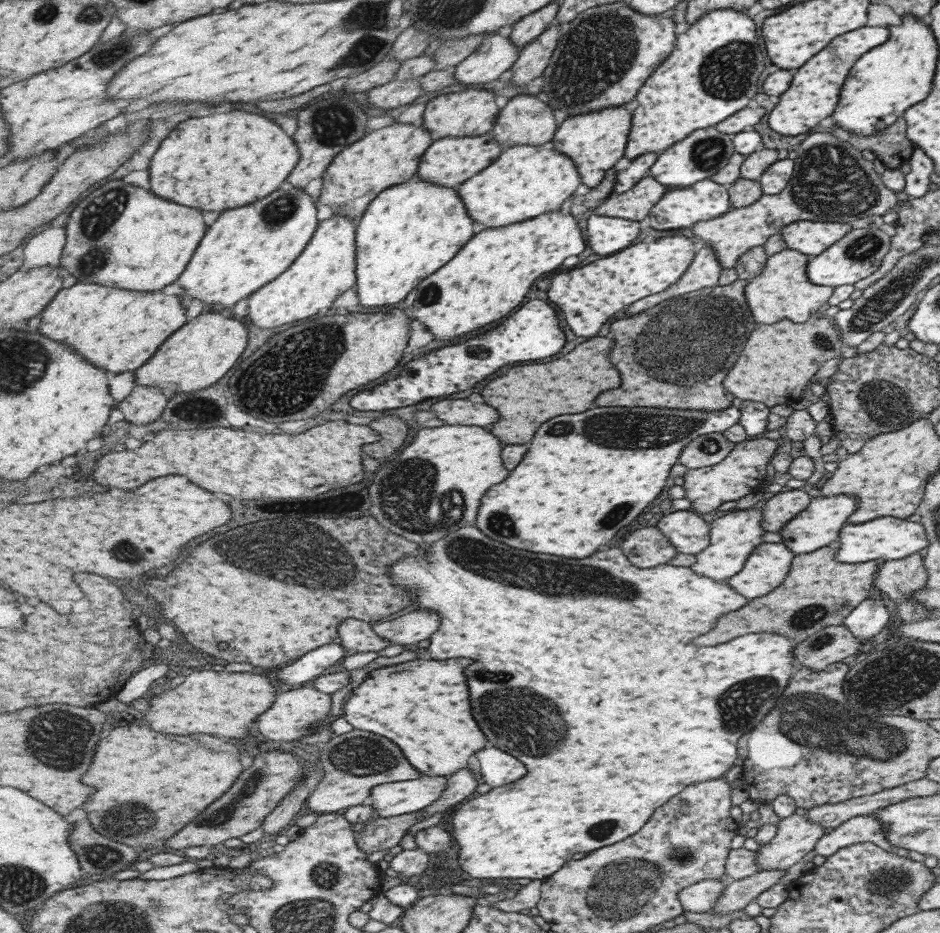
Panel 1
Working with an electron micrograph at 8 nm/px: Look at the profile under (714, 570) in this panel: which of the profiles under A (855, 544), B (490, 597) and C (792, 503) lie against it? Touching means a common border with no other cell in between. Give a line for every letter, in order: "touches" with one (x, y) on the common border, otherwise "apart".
A: apart
B: touches (707, 576)
C: touches (762, 517)

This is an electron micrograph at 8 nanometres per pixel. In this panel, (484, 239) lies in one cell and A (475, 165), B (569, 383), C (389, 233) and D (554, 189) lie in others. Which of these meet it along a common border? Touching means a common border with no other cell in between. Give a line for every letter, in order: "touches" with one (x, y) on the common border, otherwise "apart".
A: apart
B: apart
C: touches (447, 263)
D: touches (518, 221)

